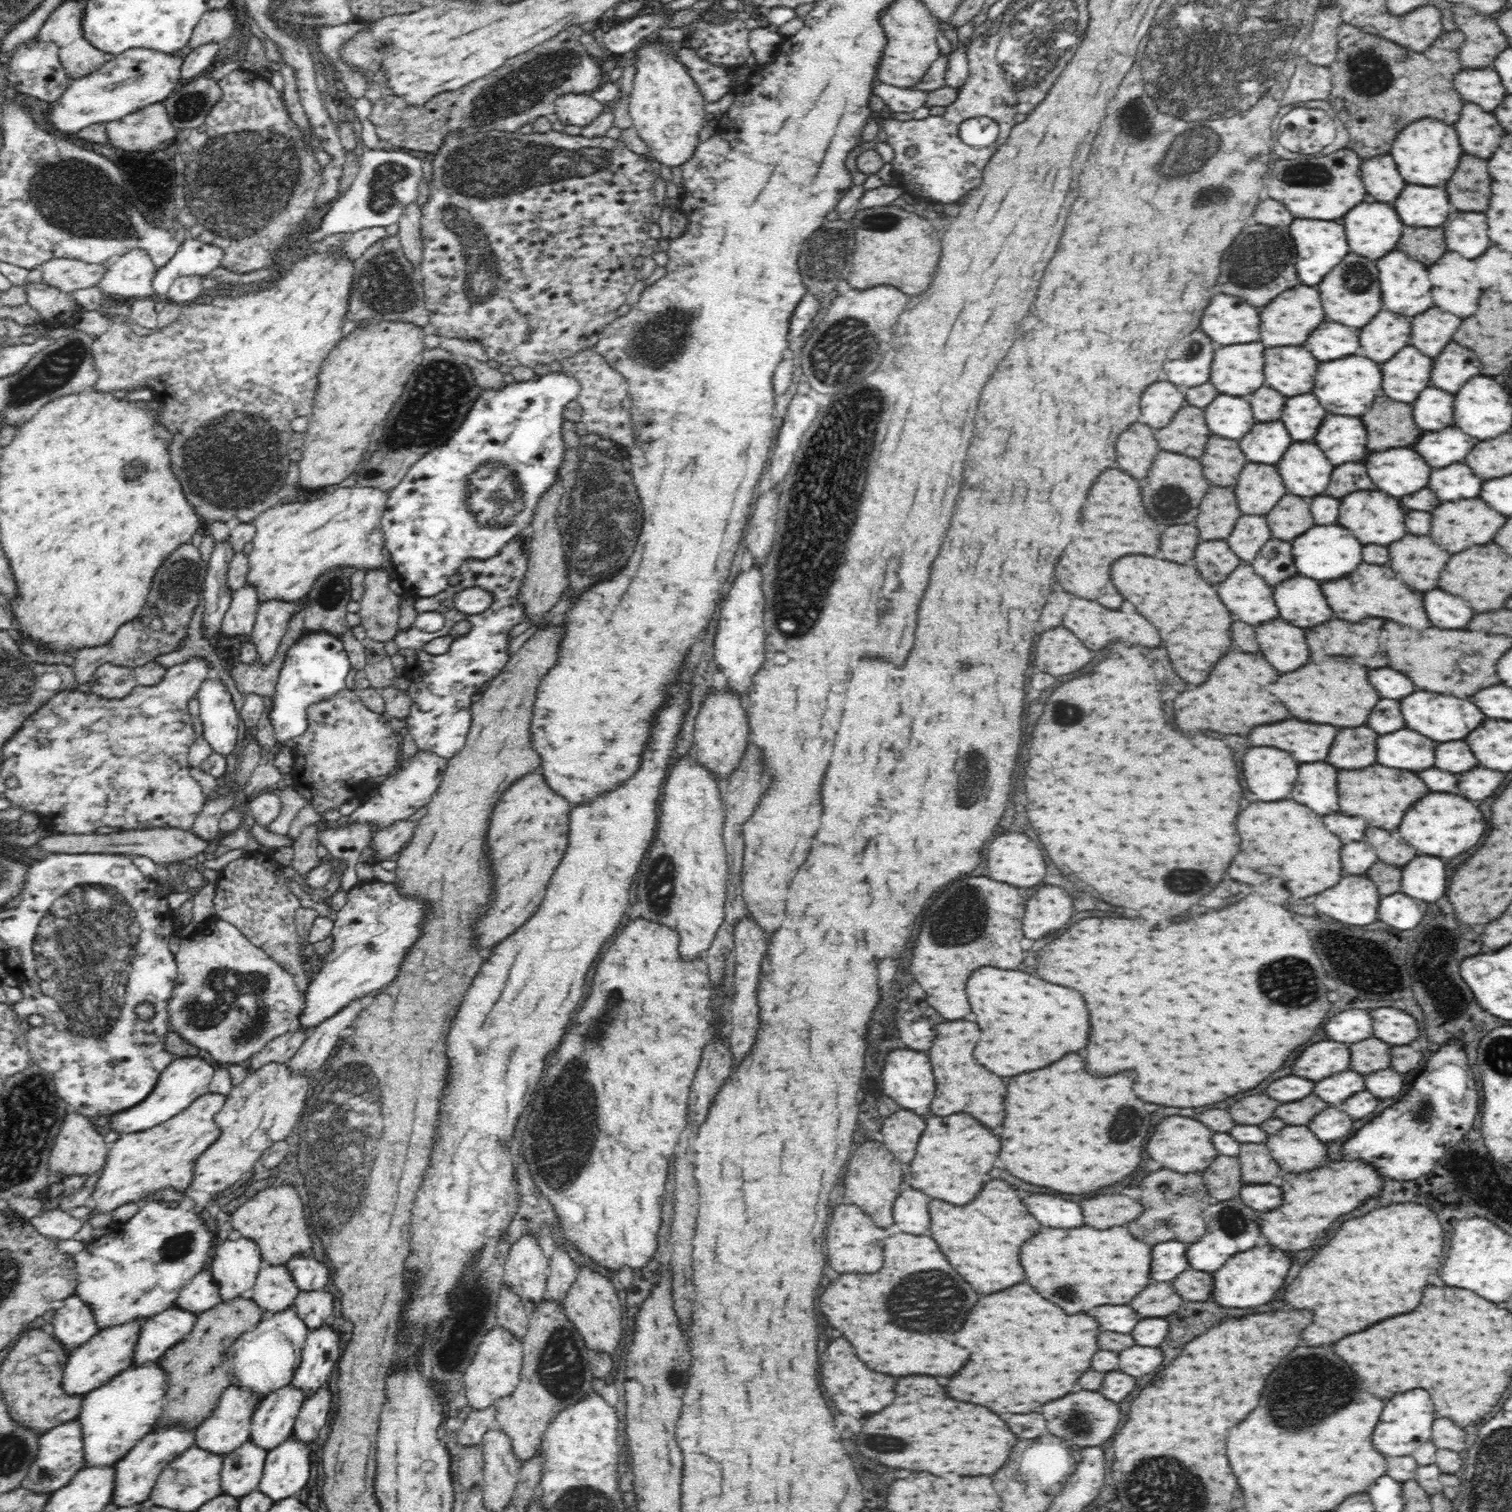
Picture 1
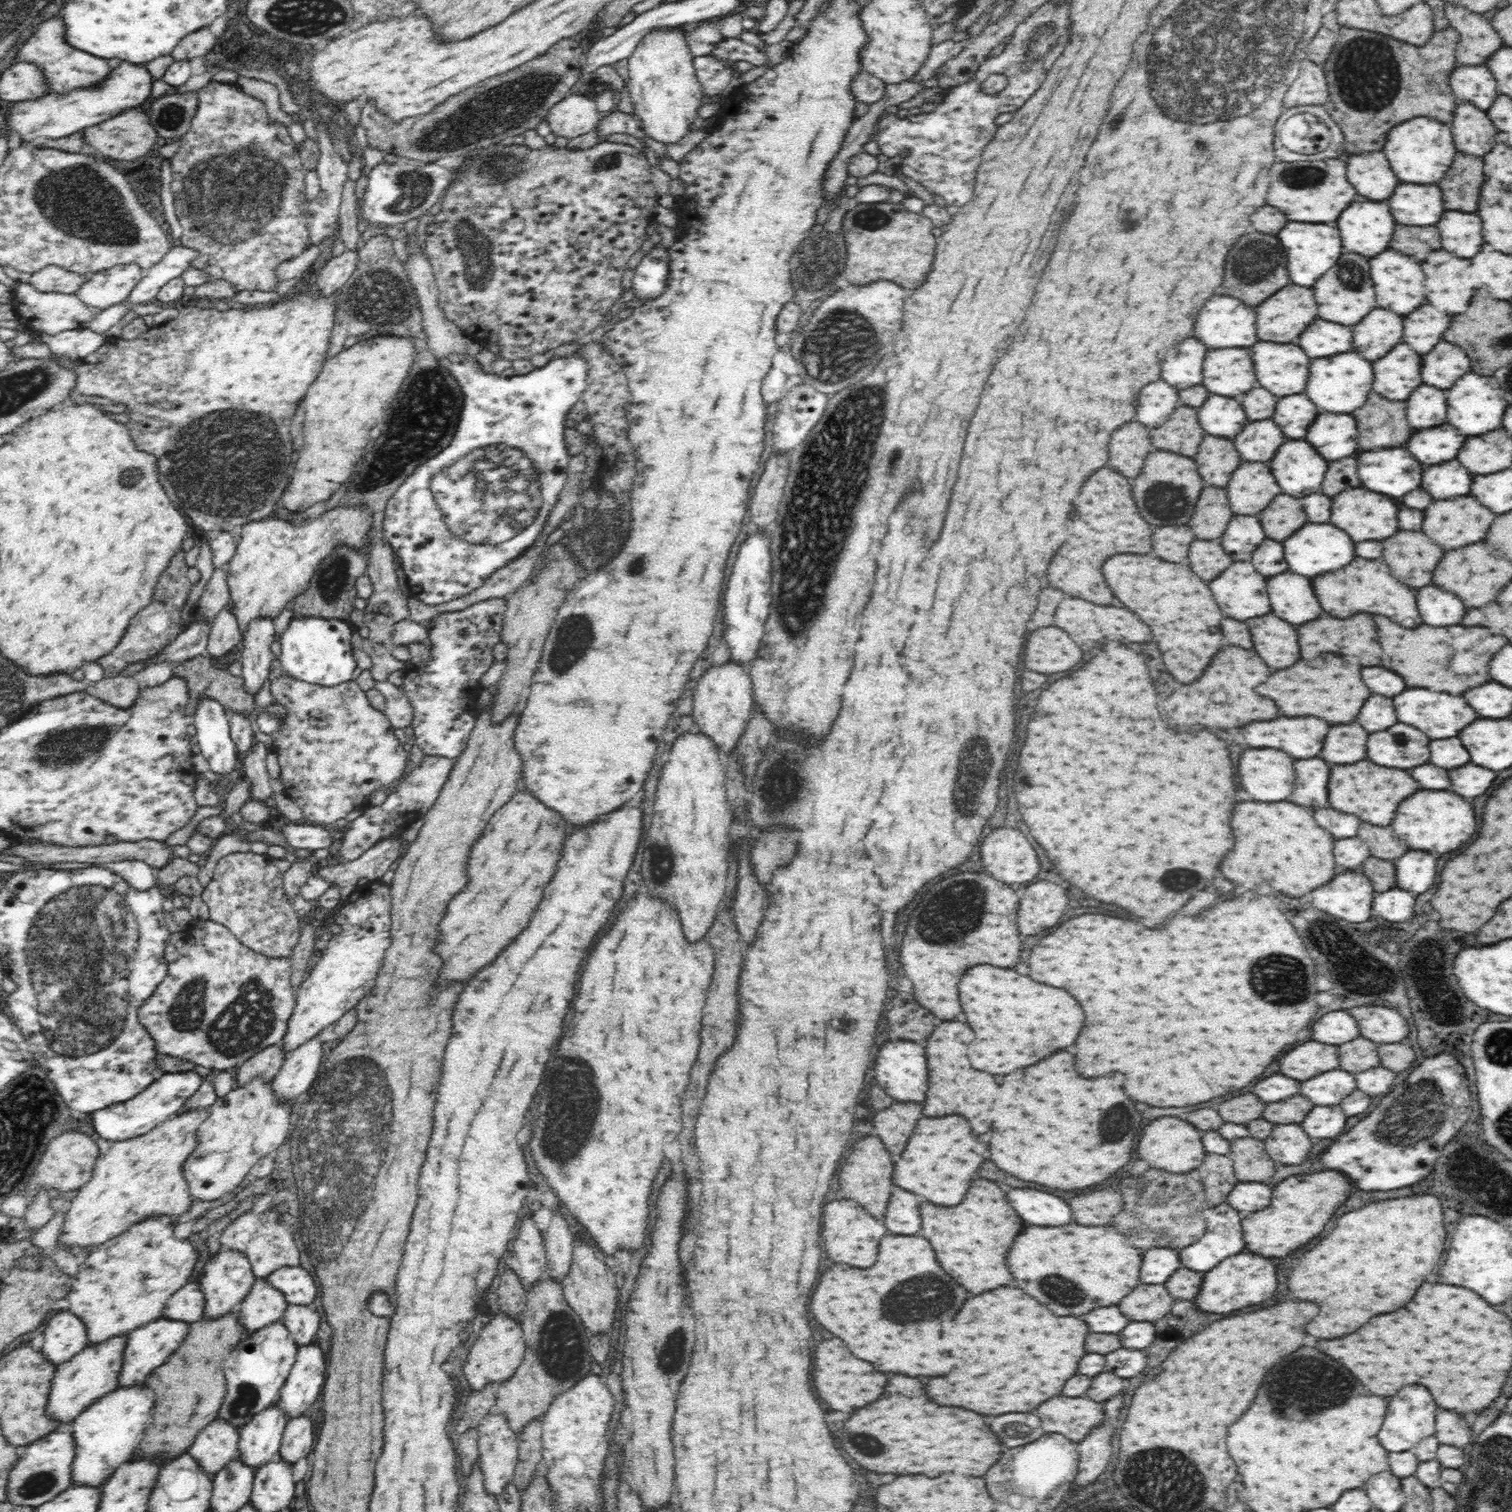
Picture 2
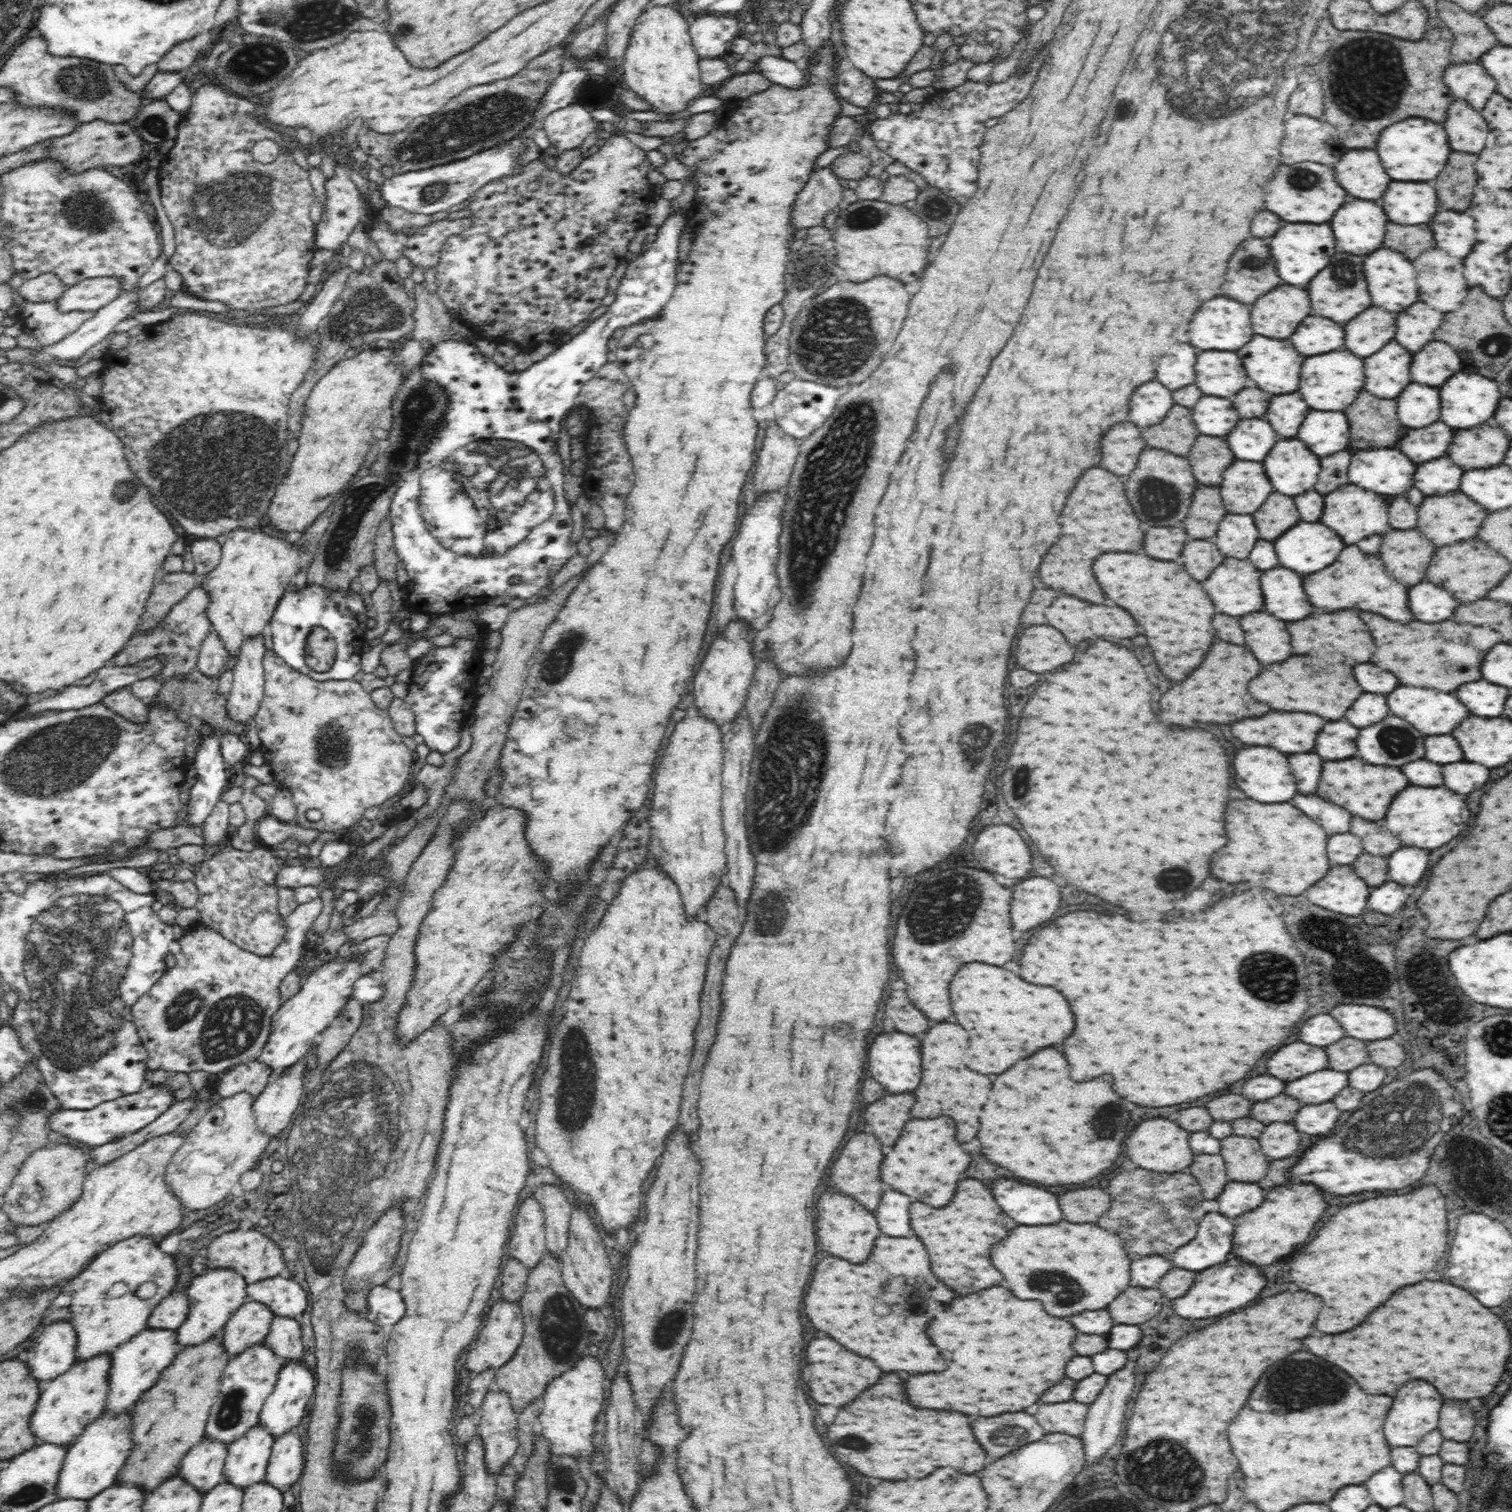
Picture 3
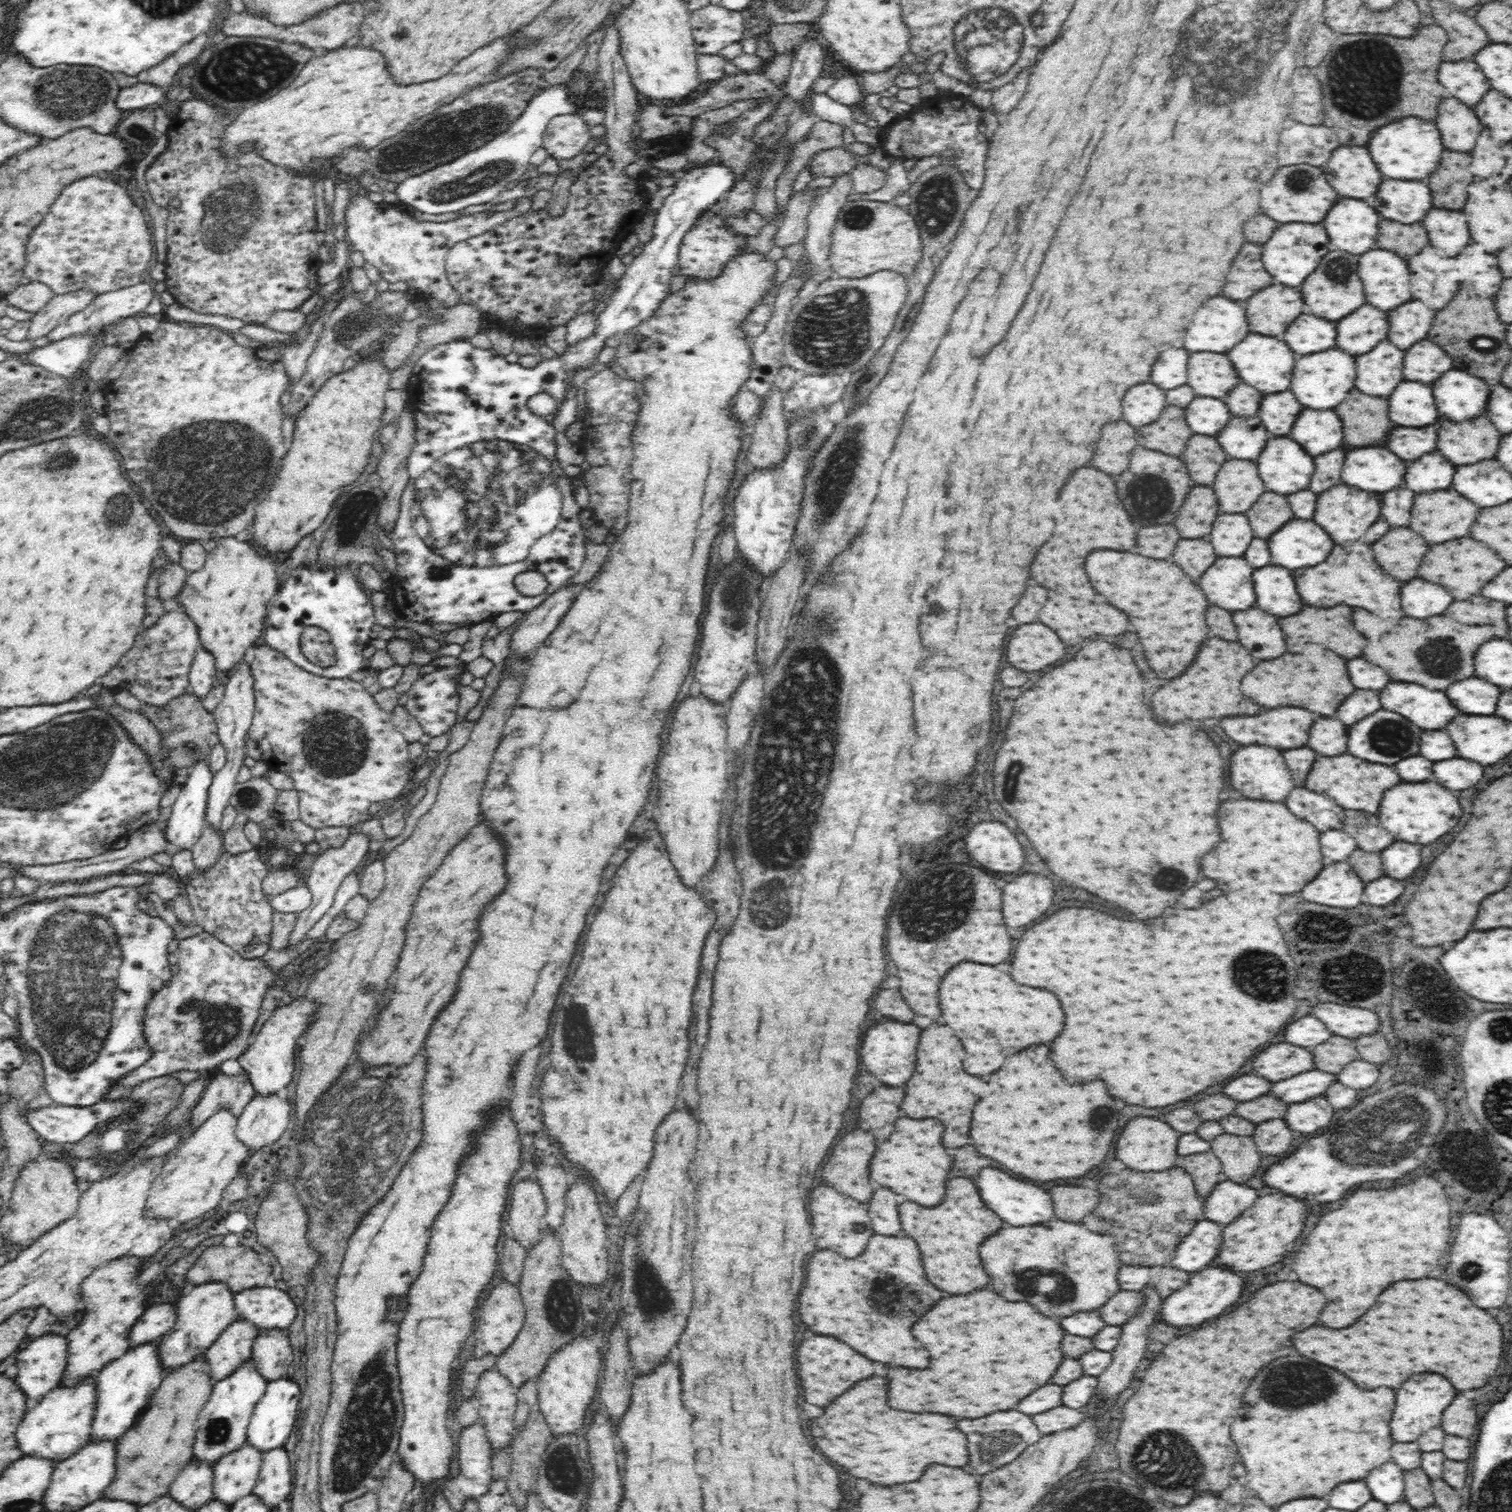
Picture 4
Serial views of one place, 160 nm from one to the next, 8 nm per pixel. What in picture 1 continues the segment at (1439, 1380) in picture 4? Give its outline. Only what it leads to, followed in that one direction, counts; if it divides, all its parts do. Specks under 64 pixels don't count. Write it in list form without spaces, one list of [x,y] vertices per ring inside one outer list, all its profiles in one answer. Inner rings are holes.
[[[1422,1388],[1396,1394],[1390,1398],[1384,1406],[1384,1412],[1380,1416],[1380,1422],[1374,1430],[1372,1442],[1374,1448],[1386,1456],[1406,1456],[1412,1454],[1420,1444],[1428,1442],[1432,1438],[1432,1422],[1434,1422],[1434,1406],[1430,1400],[1430,1394]]]

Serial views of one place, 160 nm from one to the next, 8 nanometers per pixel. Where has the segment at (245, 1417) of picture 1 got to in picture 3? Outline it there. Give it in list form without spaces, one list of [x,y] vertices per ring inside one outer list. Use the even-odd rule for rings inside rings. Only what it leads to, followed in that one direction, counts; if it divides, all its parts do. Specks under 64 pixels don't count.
[[[204,1438],[204,1442],[200,1442],[184,1455],[179,1476],[205,1495],[216,1484],[225,1480],[223,1466],[226,1455],[226,1444]]]

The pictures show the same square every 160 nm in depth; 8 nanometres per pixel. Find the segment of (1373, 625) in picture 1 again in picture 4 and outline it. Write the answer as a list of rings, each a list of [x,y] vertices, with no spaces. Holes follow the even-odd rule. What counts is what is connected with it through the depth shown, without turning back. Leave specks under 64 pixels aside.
[[[1344,604],[1332,608],[1304,606],[1296,616],[1286,616],[1278,620],[1278,625],[1286,636],[1286,652],[1302,652],[1307,643],[1326,644],[1332,652],[1350,660],[1362,656],[1362,648],[1366,646],[1366,638],[1352,626],[1352,608]]]

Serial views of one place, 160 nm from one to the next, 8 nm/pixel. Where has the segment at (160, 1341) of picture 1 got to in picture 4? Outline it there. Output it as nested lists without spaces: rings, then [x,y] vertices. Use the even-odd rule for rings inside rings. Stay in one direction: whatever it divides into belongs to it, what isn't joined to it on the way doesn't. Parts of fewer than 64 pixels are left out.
[[[156,1342],[129,1347],[120,1358],[112,1360],[95,1373],[97,1395],[90,1442],[121,1438],[128,1426],[136,1424],[138,1416],[141,1416],[140,1408],[146,1407],[150,1396],[160,1386],[164,1374]]]

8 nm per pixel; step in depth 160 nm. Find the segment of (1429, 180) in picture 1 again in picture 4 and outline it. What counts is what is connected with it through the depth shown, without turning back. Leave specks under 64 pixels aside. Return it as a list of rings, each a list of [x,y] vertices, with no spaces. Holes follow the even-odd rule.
[[[1404,118],[1402,122],[1392,122],[1392,124],[1386,124],[1384,128],[1378,128],[1376,132],[1372,132],[1368,150],[1370,150],[1372,160],[1376,160],[1378,170],[1386,178],[1420,180],[1420,178],[1430,176],[1438,168],[1444,146],[1442,146],[1438,128],[1432,122],[1418,120],[1418,118]]]

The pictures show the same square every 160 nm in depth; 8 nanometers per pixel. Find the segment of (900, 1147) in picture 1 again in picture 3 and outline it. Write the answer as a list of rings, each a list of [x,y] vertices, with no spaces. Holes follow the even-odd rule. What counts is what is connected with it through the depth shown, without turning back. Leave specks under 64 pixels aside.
[[[888,1094],[882,1100],[870,1104],[864,1112],[864,1118],[870,1126],[870,1132],[880,1138],[884,1146],[892,1146],[900,1132],[904,1130],[906,1122],[912,1118],[910,1108],[914,1098],[910,1094]]]

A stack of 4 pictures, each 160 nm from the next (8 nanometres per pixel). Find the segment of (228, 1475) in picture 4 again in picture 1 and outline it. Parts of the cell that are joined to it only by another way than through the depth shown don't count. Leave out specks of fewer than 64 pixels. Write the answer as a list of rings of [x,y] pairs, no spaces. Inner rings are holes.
[[[291,1385],[270,1392],[252,1415],[249,1440],[268,1451],[280,1446],[293,1435],[296,1417],[305,1400],[305,1392]]]

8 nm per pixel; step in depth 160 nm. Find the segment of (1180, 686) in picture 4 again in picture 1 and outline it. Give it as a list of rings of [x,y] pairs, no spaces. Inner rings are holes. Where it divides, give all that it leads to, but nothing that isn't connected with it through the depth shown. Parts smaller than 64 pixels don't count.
[[[1228,652],[1216,662],[1208,680],[1202,686],[1186,690],[1184,694],[1178,694],[1174,698],[1176,724],[1180,726],[1180,730],[1190,734],[1198,734],[1202,730],[1216,730],[1224,734],[1248,734],[1248,730],[1252,730],[1254,726],[1276,722],[1276,716],[1280,716],[1280,720],[1286,720],[1288,710],[1272,694],[1256,692],[1252,698],[1238,704],[1238,694],[1248,694],[1252,690],[1258,690],[1264,684],[1272,684],[1276,678],[1278,678],[1276,670],[1268,664],[1268,660],[1260,652],[1258,654]],[[1230,700],[1234,700],[1236,704],[1228,704]]]

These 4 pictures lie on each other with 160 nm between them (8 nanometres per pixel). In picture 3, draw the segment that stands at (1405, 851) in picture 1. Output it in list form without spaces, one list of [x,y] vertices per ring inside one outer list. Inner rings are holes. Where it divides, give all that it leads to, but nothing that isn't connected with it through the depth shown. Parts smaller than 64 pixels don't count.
[[[1353,816],[1350,821],[1349,831],[1363,842],[1364,852],[1371,855],[1380,855],[1388,858],[1394,850],[1400,848],[1398,838],[1384,826],[1384,820],[1362,820]]]

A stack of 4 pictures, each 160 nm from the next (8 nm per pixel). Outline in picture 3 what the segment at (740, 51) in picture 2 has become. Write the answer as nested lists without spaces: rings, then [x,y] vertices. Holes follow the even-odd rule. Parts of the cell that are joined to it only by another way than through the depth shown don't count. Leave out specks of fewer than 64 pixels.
[[[772,55],[764,56],[752,64],[752,71],[762,73],[772,83],[781,84],[786,88],[802,88],[808,84],[800,63],[787,61]]]

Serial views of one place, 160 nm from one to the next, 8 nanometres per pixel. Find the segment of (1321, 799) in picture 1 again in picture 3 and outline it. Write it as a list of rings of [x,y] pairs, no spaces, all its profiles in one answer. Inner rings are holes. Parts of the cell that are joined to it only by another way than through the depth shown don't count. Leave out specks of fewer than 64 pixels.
[[[1306,752],[1306,754],[1288,756],[1288,760],[1290,760],[1292,774],[1296,776],[1298,792],[1314,794],[1320,780],[1320,772],[1322,772],[1322,758],[1314,752]]]

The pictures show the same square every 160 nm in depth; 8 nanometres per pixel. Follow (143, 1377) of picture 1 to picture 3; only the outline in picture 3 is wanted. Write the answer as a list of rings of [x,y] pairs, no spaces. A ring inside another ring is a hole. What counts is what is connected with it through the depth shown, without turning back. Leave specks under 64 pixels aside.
[[[102,1414],[92,1420],[75,1439],[74,1444],[67,1448],[62,1470],[60,1471],[56,1494],[58,1499],[90,1500],[116,1482],[116,1474],[126,1462],[132,1448],[130,1440],[130,1416],[124,1414]]]

